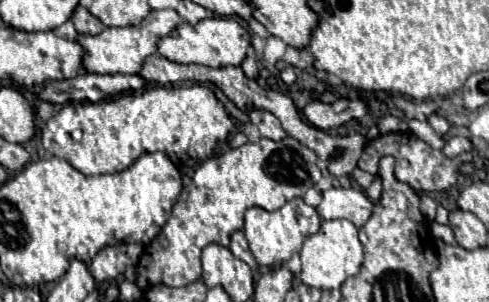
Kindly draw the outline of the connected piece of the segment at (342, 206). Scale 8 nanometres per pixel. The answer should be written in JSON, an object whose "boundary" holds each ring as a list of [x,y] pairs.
{"boundary":[[[329,188],[323,192],[317,212],[325,220],[345,218],[361,228],[373,212],[373,202],[359,188]]]}

